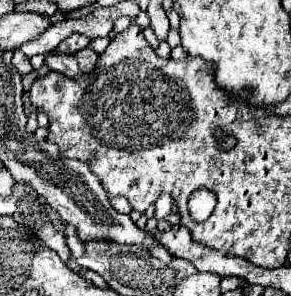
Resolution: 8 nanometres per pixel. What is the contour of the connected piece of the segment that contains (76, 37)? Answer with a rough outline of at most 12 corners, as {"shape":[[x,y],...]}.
{"shape":[[79,33],[67,37],[57,51],[63,55],[77,53],[89,45],[89,37]]}

